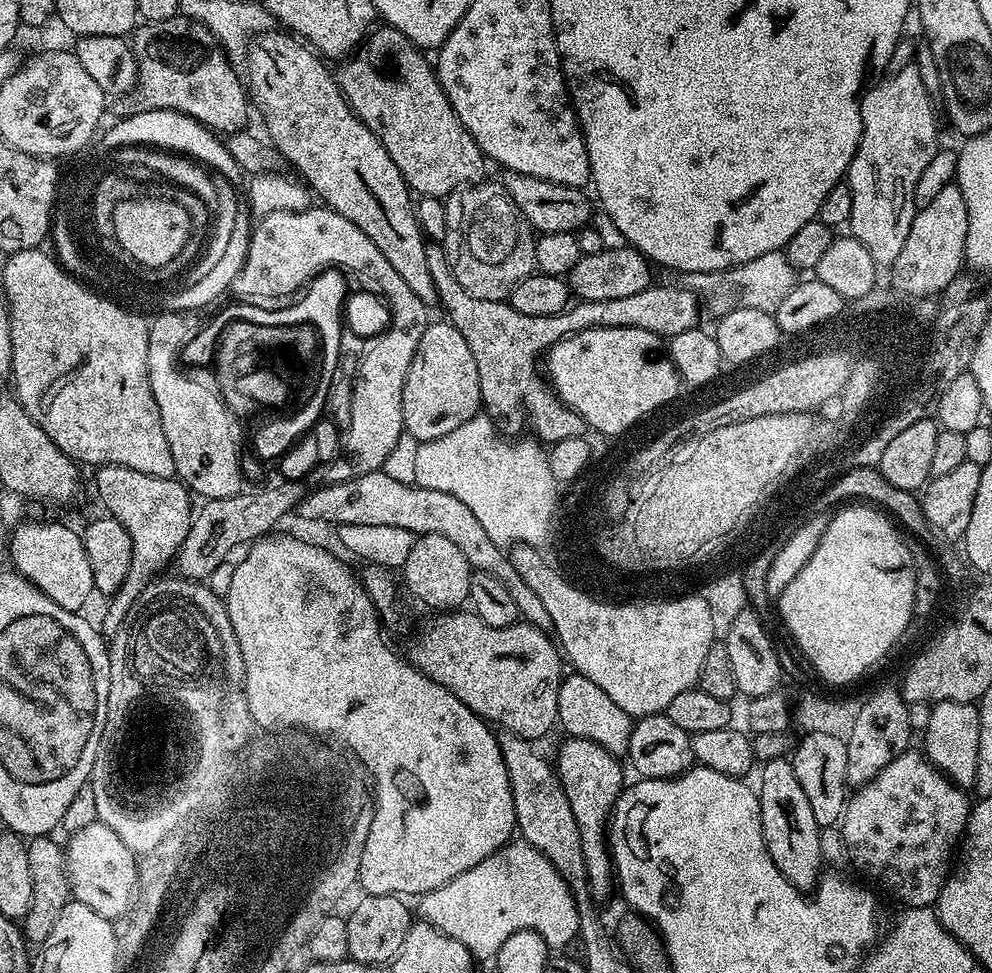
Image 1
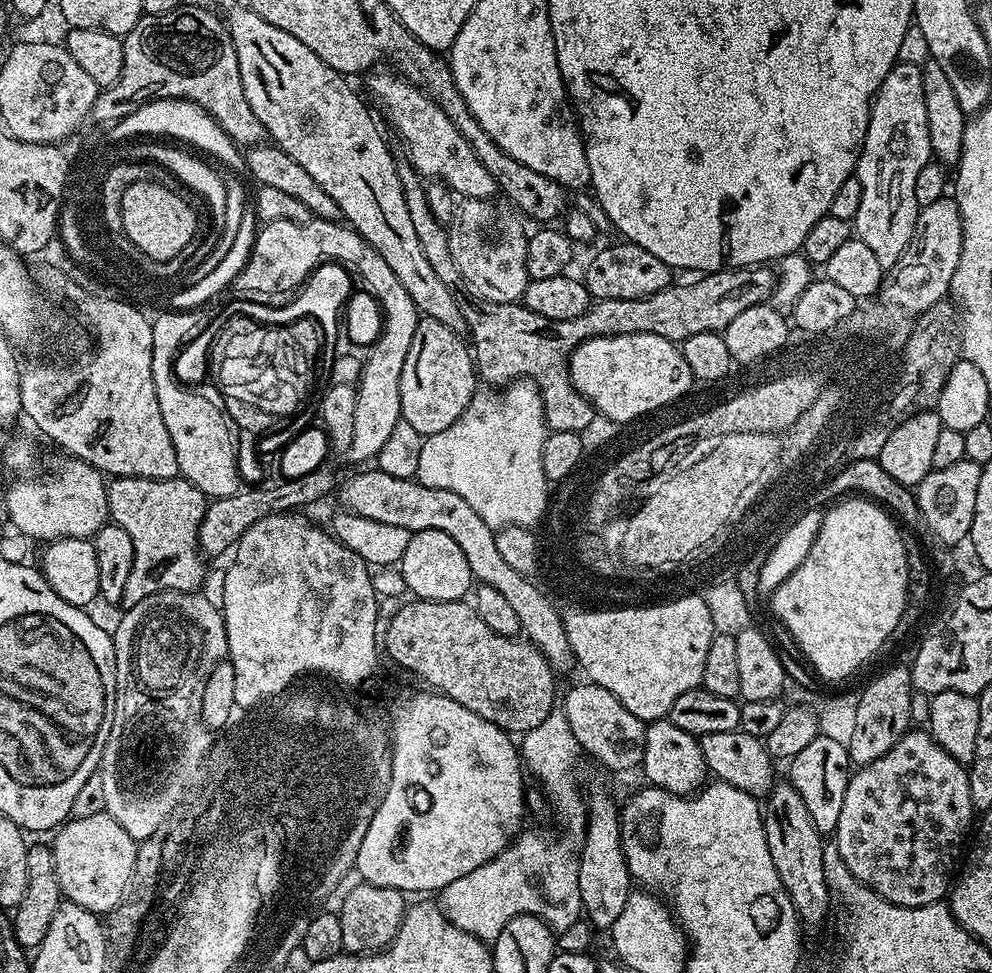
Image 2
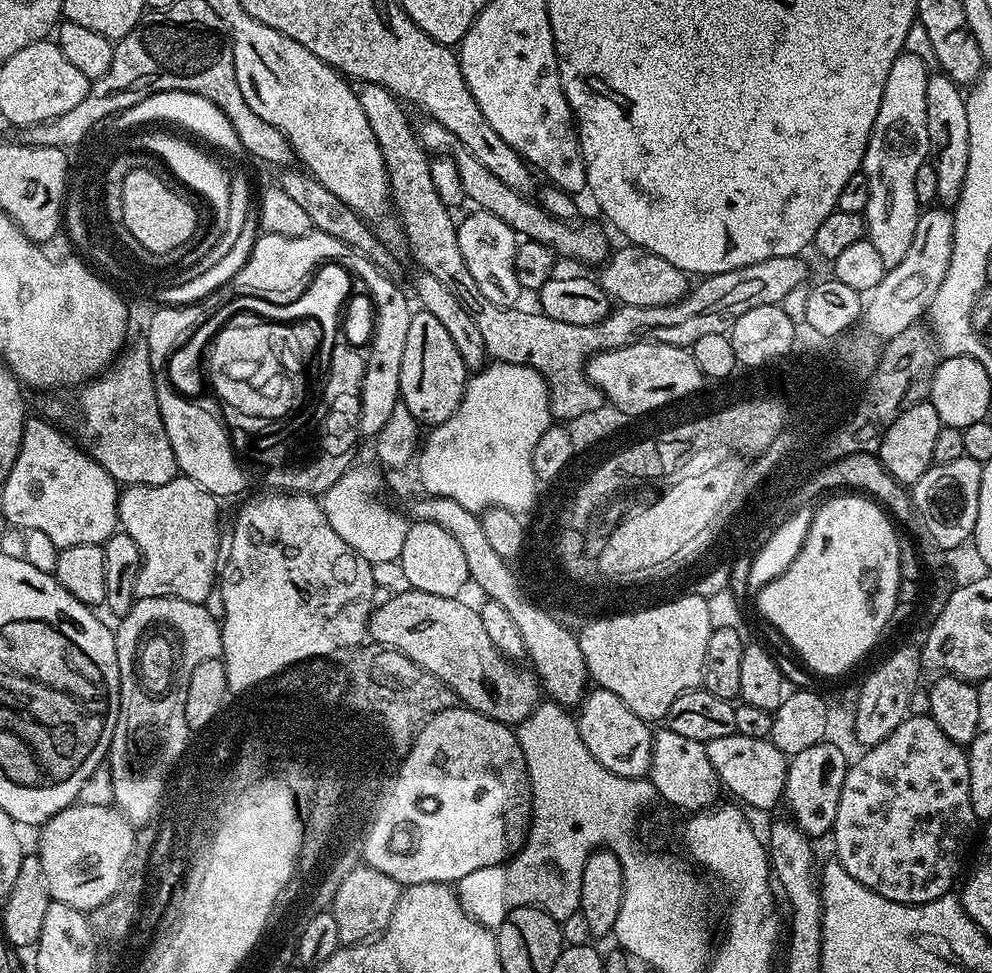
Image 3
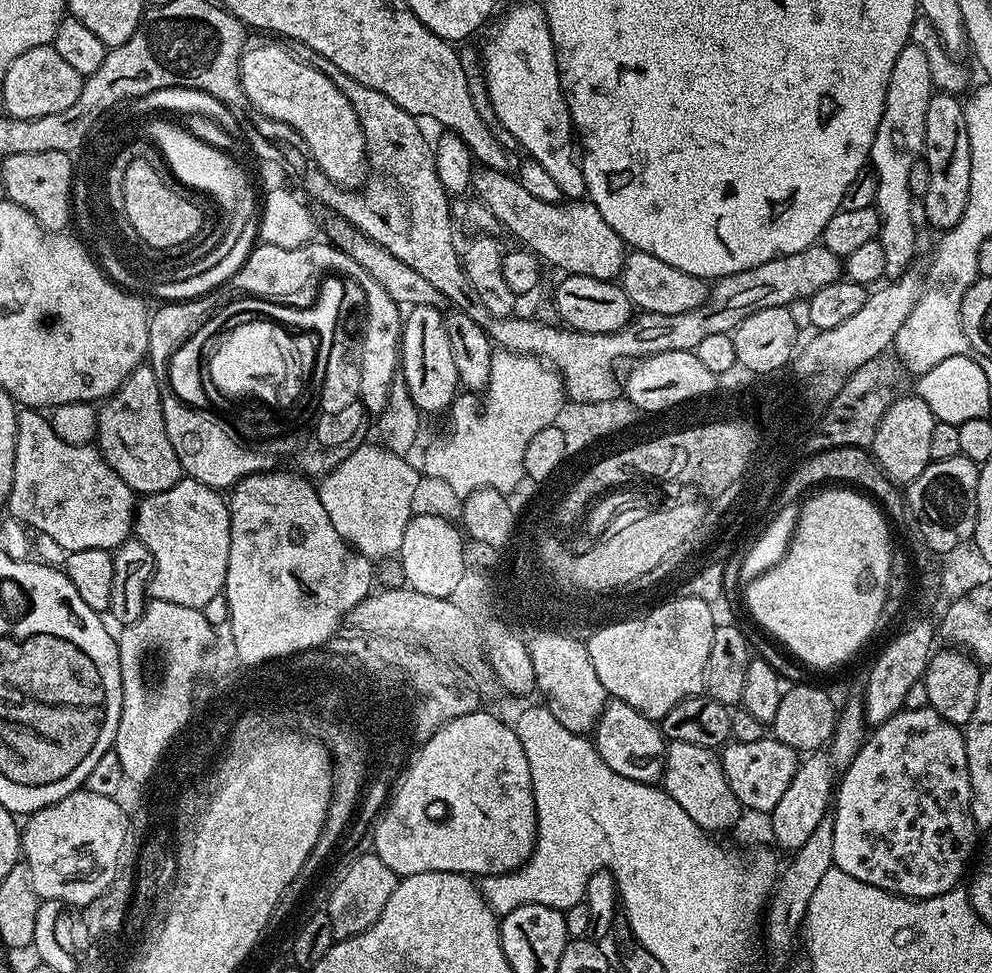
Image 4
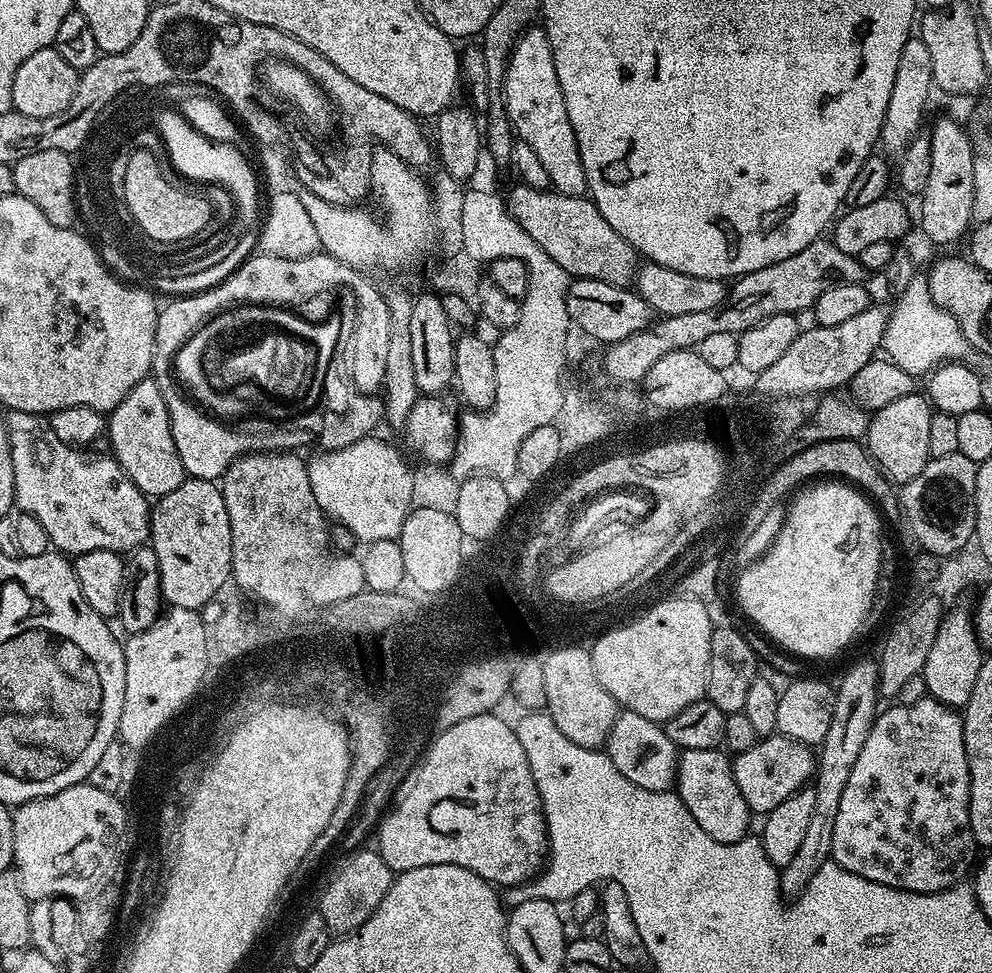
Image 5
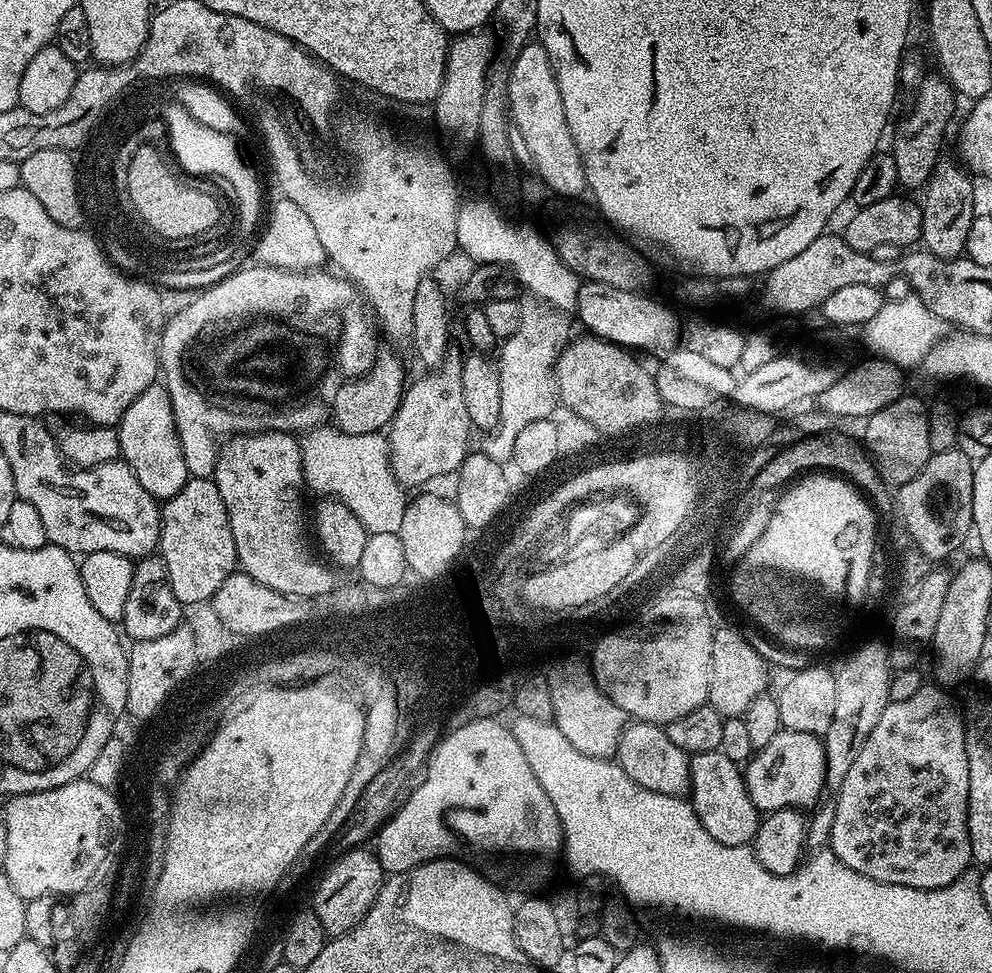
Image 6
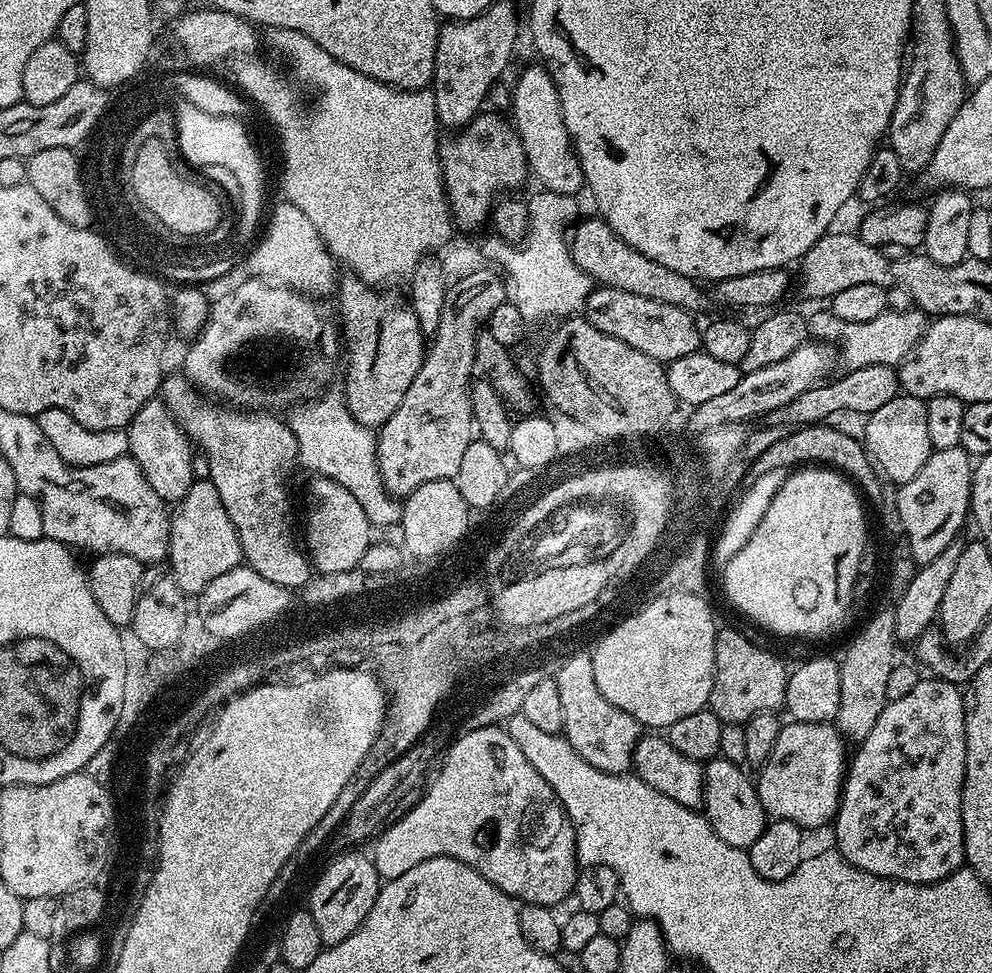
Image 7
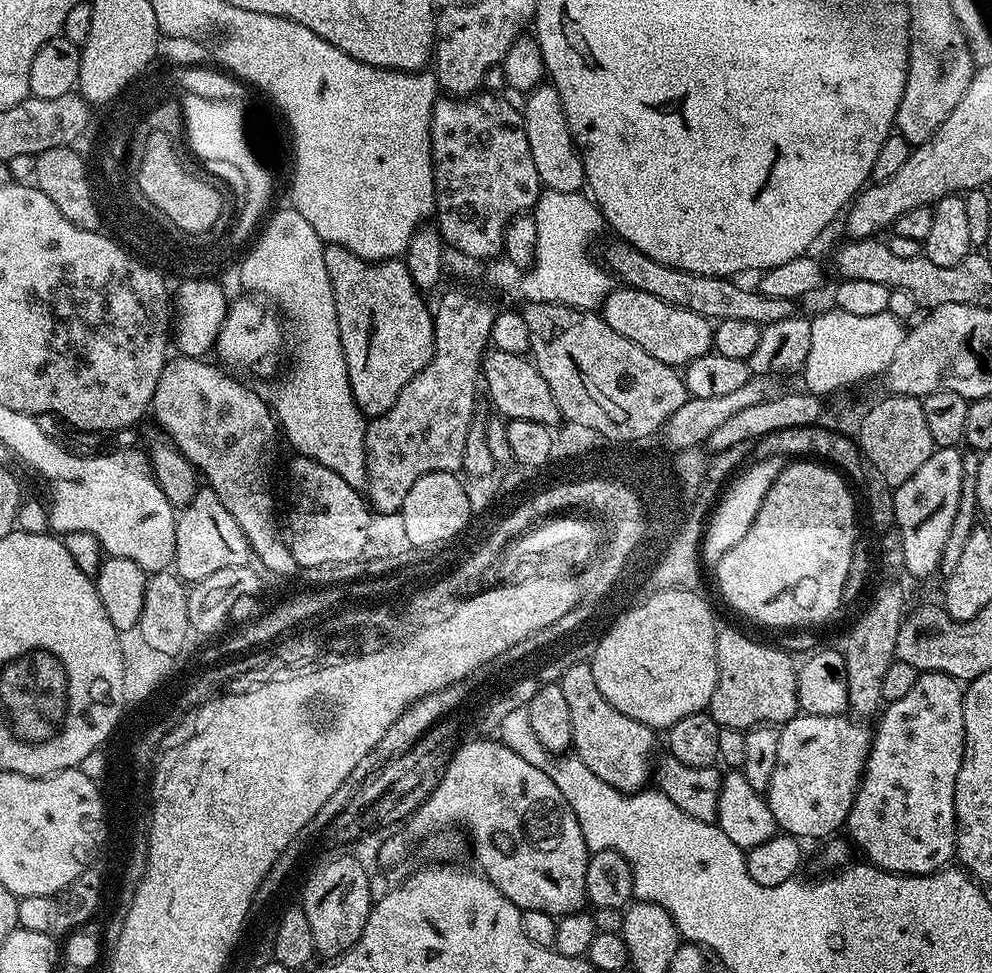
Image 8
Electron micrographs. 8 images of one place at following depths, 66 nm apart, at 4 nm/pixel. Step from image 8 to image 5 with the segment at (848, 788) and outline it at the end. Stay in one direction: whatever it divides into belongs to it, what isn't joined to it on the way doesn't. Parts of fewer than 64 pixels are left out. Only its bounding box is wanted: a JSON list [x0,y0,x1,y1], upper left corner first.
[732,734,814,814]

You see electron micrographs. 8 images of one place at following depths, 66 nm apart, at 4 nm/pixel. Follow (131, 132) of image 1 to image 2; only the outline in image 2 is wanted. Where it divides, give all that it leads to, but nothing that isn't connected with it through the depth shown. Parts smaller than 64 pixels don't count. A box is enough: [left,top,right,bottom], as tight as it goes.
[110,100,244,165]

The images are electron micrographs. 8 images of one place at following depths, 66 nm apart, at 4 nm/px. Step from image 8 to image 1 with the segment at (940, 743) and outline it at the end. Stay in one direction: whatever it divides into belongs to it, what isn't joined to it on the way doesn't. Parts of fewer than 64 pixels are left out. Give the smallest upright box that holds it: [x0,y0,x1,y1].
[842,750,970,908]

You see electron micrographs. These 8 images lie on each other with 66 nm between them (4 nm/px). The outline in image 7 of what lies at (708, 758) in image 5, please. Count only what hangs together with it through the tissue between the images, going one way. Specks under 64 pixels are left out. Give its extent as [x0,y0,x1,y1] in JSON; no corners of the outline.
[703,758,770,850]

